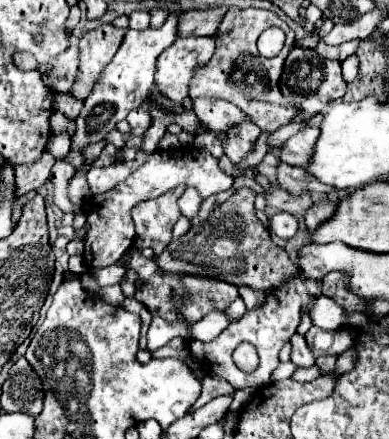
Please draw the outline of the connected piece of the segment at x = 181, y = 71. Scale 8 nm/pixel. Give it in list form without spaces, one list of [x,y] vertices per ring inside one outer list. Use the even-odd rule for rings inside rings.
[[[178,38],[156,58],[154,84],[170,102],[180,104],[188,98],[188,82],[194,70],[214,54],[212,38]]]

